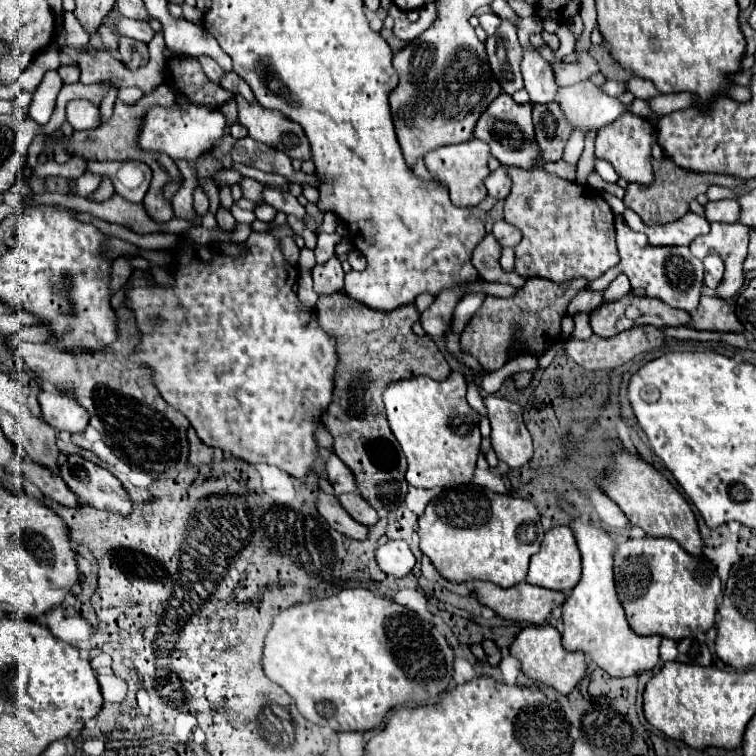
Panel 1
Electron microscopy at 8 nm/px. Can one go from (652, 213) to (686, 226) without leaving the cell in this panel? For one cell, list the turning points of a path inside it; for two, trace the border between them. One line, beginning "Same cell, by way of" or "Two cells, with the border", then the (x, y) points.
Two cells, with the border (623, 200), (627, 209), (634, 211), (645, 225), (650, 226), (672, 223), (690, 211)

